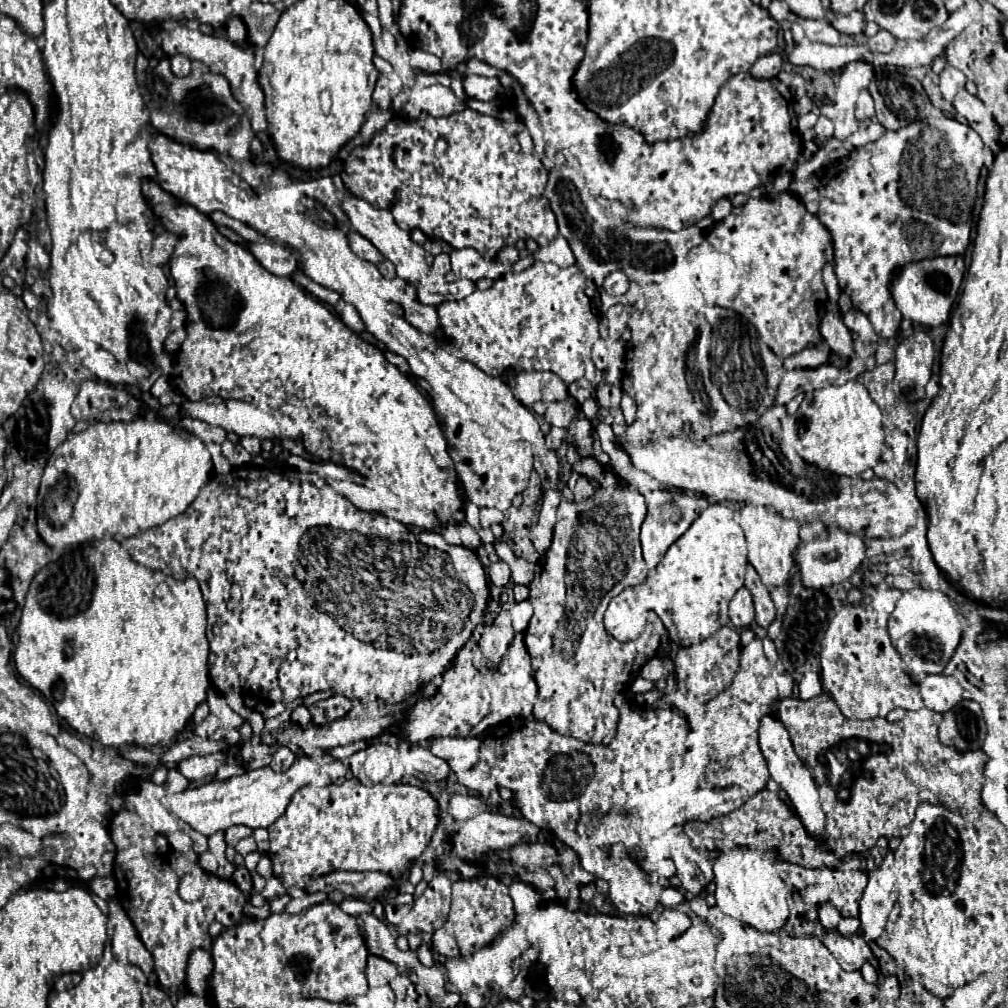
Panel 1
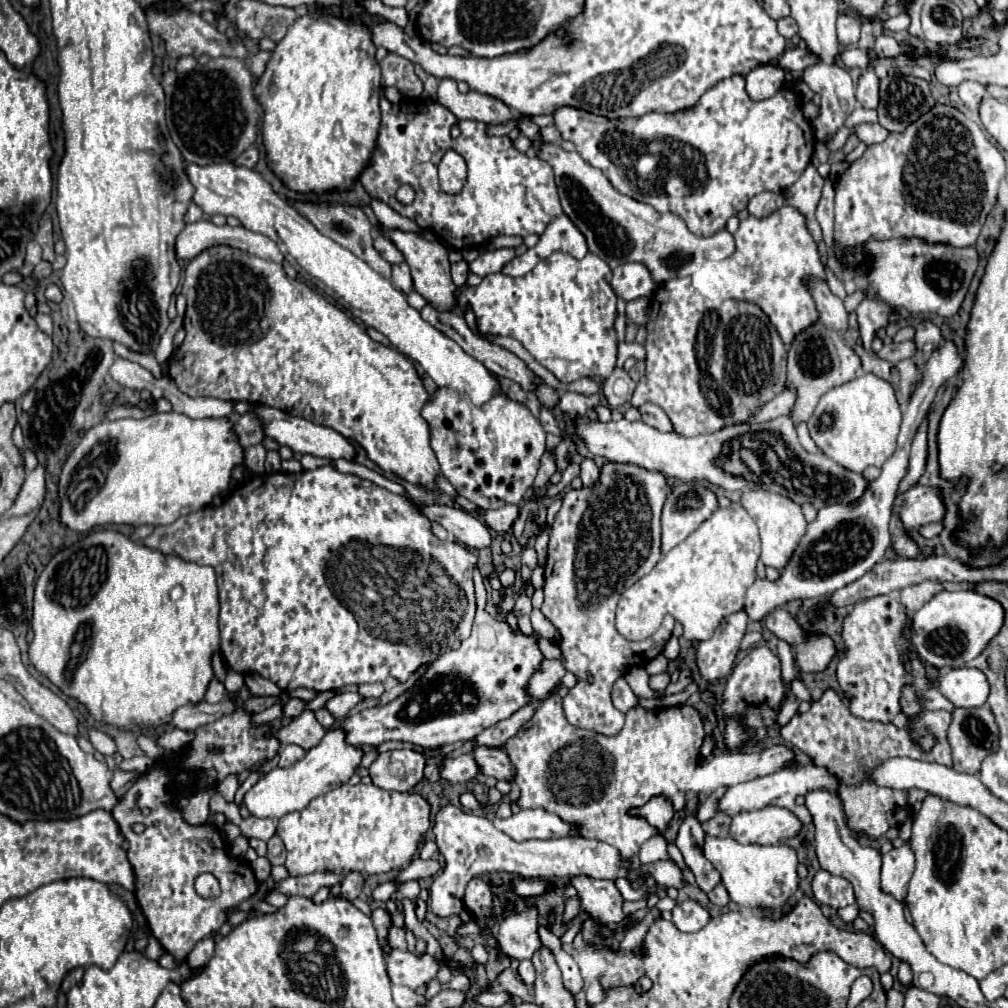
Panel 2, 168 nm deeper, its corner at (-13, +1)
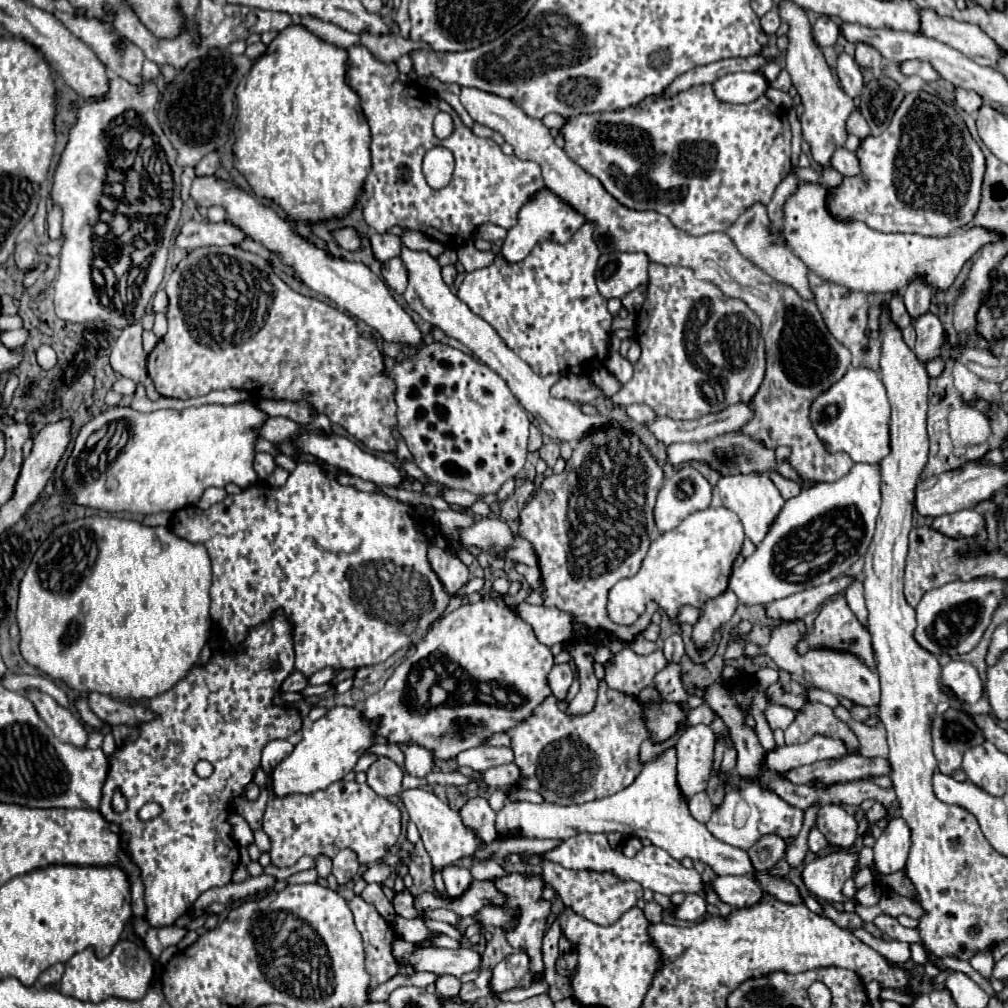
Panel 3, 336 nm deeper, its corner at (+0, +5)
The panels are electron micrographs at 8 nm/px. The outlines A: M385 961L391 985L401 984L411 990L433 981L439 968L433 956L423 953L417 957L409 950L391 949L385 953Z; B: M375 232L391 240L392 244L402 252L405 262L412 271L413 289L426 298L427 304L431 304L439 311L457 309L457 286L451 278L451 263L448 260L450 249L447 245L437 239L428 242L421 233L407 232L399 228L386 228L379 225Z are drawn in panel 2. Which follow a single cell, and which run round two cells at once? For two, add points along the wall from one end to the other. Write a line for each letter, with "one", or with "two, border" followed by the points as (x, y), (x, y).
A: one
B: one

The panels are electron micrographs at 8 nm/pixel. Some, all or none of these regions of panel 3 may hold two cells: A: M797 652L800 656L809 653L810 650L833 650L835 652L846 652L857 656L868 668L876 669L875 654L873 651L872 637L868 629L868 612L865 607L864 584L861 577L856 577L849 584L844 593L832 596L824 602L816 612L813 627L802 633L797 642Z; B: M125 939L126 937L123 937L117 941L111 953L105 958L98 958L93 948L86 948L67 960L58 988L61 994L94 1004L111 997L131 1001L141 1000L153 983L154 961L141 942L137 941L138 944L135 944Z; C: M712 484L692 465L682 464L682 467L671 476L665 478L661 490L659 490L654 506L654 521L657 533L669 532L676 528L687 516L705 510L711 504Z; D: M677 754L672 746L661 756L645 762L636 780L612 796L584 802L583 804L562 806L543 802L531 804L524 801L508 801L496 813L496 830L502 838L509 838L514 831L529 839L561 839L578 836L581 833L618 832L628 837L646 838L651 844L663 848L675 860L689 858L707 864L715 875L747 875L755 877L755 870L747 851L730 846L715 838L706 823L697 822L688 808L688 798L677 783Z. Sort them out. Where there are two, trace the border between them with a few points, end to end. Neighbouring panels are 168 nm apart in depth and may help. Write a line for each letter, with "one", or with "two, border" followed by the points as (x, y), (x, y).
A: two, border (843, 593), (848, 607), (862, 623), (867, 625)
B: one
C: one
D: one

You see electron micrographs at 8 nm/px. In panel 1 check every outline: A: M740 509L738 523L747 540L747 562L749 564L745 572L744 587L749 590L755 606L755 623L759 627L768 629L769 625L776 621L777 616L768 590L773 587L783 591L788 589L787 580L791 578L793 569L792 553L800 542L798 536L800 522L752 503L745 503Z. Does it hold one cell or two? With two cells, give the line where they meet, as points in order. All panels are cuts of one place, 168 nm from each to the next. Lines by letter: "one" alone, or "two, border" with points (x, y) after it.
A: two, border (749, 566), (754, 570), (767, 590)

